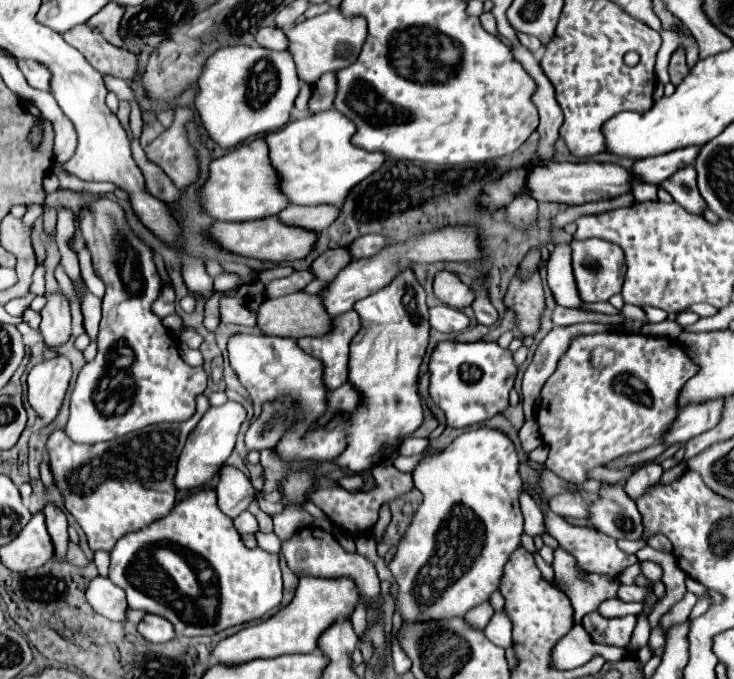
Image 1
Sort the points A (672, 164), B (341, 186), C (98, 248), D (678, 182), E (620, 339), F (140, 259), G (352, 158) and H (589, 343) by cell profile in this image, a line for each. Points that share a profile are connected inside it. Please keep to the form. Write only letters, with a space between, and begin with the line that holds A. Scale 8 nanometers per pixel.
A
B G
C F
D
E H

